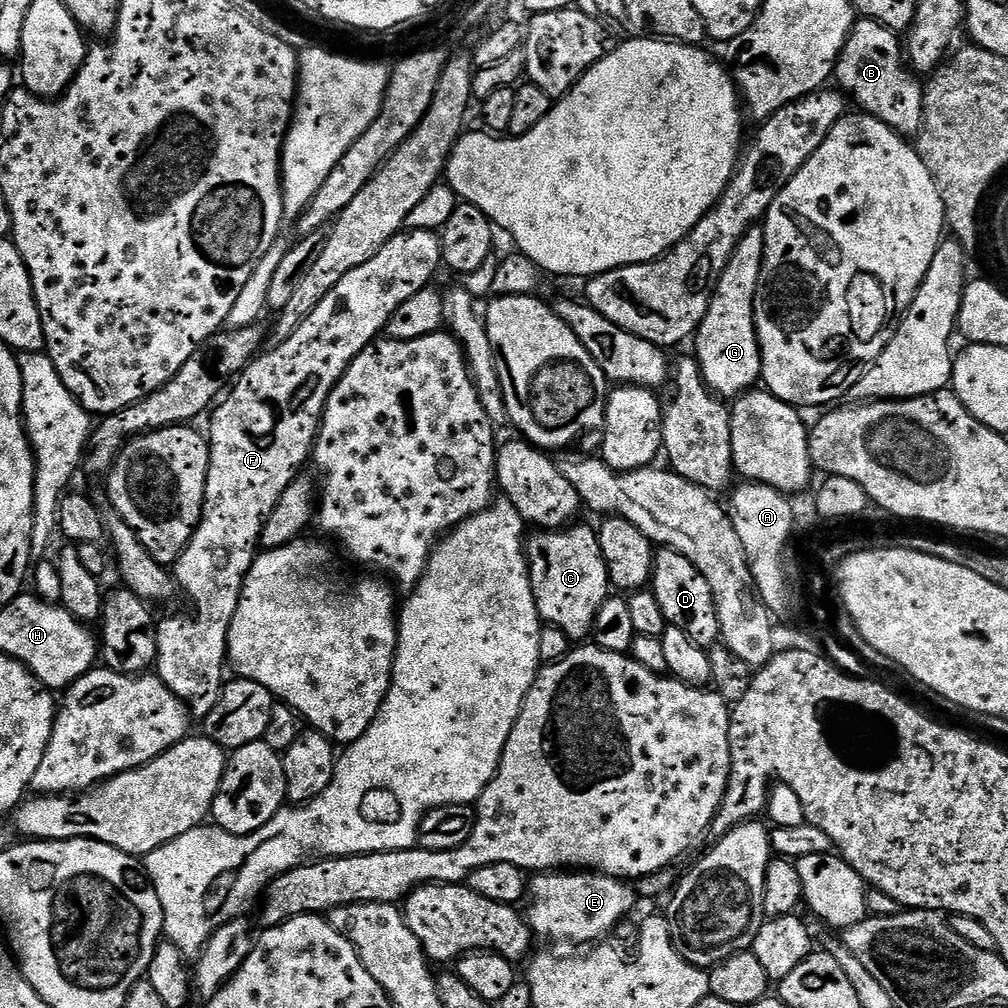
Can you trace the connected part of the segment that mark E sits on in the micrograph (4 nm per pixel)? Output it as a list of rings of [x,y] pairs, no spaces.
[[[553,870],[533,875],[530,900],[531,896],[532,905],[526,911],[526,919],[537,937],[549,936],[552,940],[588,945],[603,941],[600,939],[619,920],[626,919],[638,901],[637,889],[631,883],[591,870]]]

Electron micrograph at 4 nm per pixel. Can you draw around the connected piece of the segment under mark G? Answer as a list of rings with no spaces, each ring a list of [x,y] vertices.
[[[751,228],[738,242],[722,278],[712,293],[710,310],[695,334],[694,358],[699,361],[711,392],[721,398],[735,398],[761,383],[762,354],[756,337],[756,291],[764,274],[764,229]]]

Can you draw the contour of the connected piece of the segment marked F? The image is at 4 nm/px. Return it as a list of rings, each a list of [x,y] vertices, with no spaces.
[[[408,228],[398,233],[386,242],[386,246],[382,246],[382,250],[378,250],[374,258],[370,258],[370,262],[350,270],[350,274],[346,274],[346,278],[342,278],[338,286],[334,286],[334,290],[318,302],[306,322],[302,322],[302,326],[298,326],[286,342],[271,347],[270,352],[257,355],[231,385],[232,393],[215,405],[206,431],[210,466],[200,525],[174,565],[179,591],[188,595],[193,612],[168,616],[156,625],[155,675],[170,686],[178,699],[184,701],[184,707],[193,717],[206,717],[214,706],[218,706],[220,692],[226,683],[224,668],[226,672],[228,631],[238,610],[244,576],[256,561],[260,535],[274,506],[278,506],[278,498],[282,498],[282,494],[286,494],[286,486],[301,475],[303,468],[300,467],[309,463],[332,387],[339,382],[342,374],[346,374],[357,354],[387,329],[394,310],[423,288],[429,287],[433,283],[432,275],[441,268],[440,237],[436,232]]]

